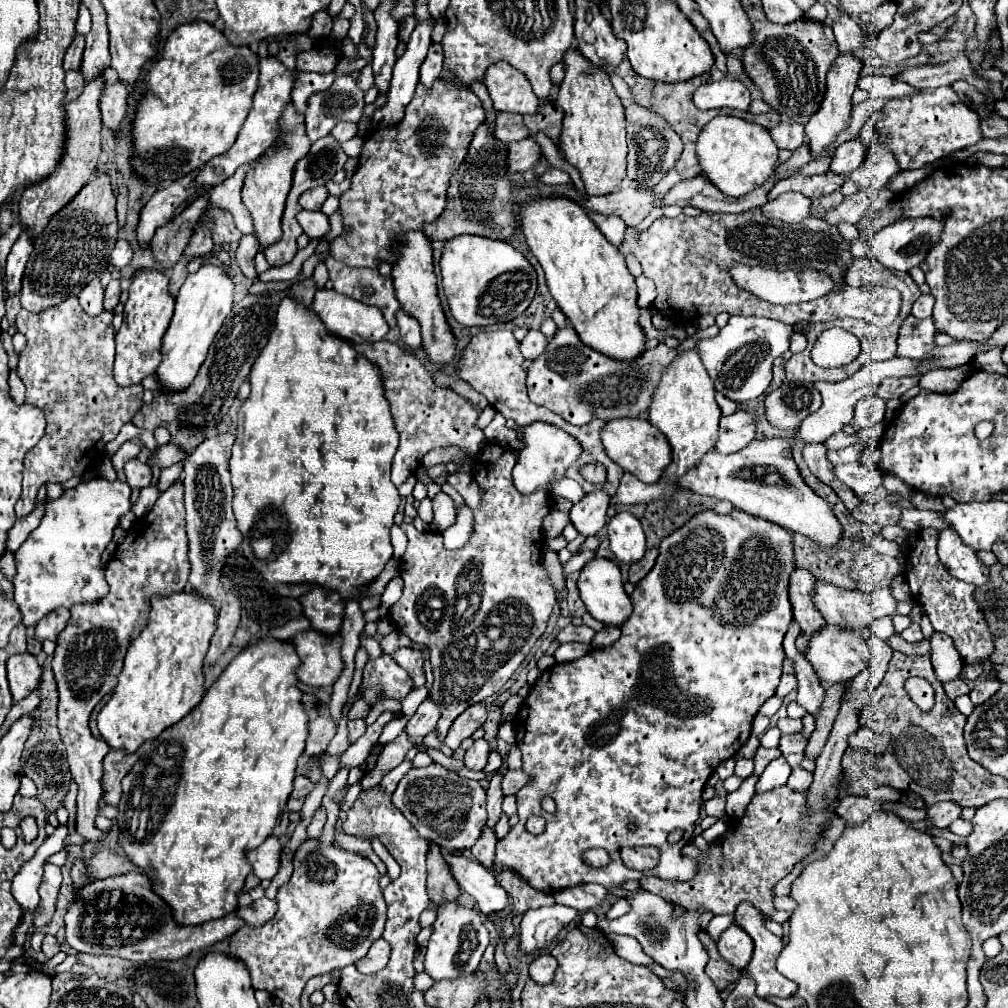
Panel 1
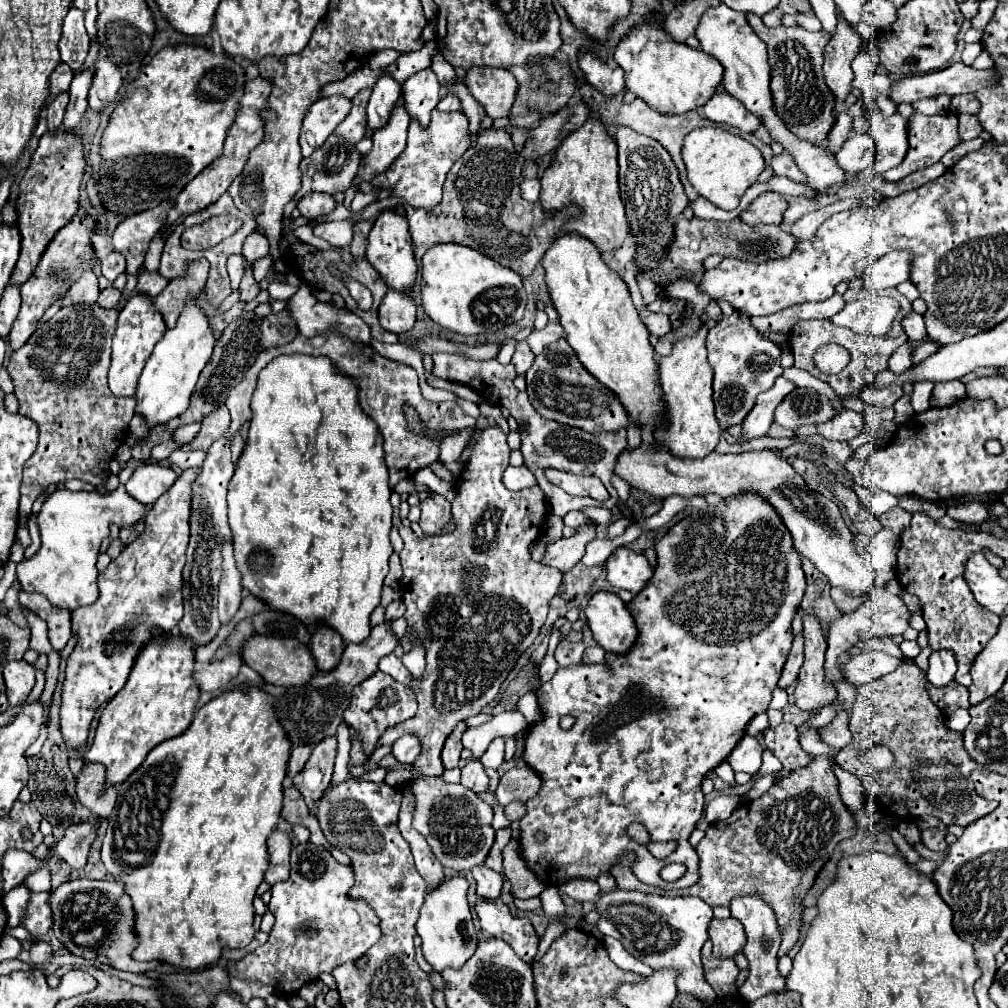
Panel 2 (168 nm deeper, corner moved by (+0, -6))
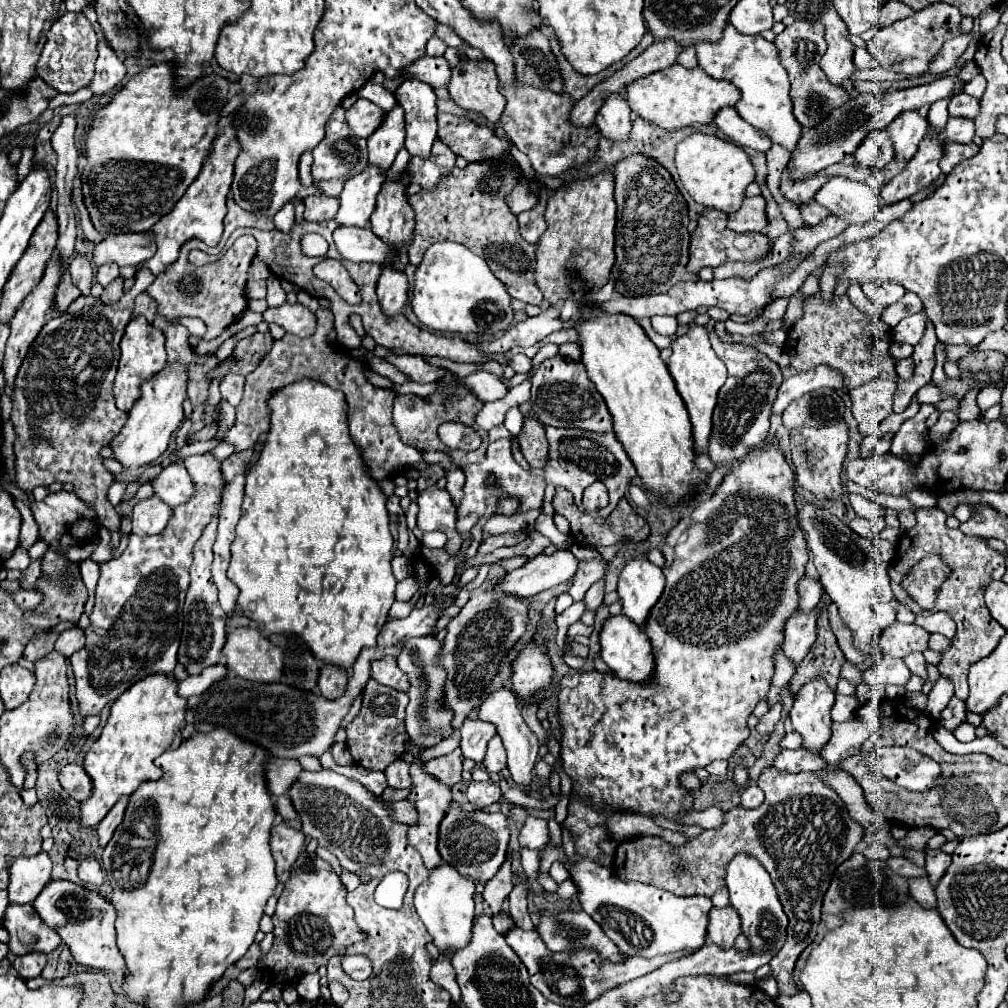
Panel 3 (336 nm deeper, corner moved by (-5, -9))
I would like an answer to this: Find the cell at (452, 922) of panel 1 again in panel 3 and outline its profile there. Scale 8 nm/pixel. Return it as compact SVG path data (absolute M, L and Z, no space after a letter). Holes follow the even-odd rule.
M441 864L439 868L431 870L431 876L427 882L423 882L415 892L415 910L423 924L427 926L427 932L433 938L433 944L439 948L439 956L455 954L457 950L465 948L471 938L471 928L475 920L473 912L473 892L475 884L473 880L461 876L457 870L453 870L447 864Z

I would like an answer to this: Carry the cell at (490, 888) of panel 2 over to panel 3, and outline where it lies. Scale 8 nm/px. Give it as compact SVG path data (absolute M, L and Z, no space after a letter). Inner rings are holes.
M501 910L499 914L493 914L493 926L495 926L495 930L497 930L499 934L505 934L505 932L513 926L513 920L511 920L509 914L505 914L505 912Z

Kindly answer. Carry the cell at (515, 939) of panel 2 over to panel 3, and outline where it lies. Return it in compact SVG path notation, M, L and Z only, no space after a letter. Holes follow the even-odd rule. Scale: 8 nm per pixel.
M513 926L505 932L505 942L515 950L515 954L521 958L521 962L529 970L531 984L551 1002L563 1004L563 1006L583 1006L589 1000L595 1000L605 990L619 986L627 980L633 980L637 976L643 976L651 972L653 968L659 968L661 964L675 960L675 954L659 956L659 958L629 958L627 962L615 964L609 960L603 960L595 950L583 948L583 950L571 950L569 954L551 954L551 950L545 946L543 938L537 934L537 930L523 930L519 926ZM553 956L553 958L551 958ZM553 960L553 964L551 964Z

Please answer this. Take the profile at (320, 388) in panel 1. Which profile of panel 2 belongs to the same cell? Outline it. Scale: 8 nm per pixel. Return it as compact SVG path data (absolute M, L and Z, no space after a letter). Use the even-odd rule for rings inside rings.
M278 355L258 377L258 387L252 395L252 421L250 421L250 431L248 431L248 443L236 463L236 471L232 481L228 483L228 523L232 529L232 537L234 537L234 557L236 557L236 567L242 573L242 587L248 589L254 597L262 599L264 603L268 603L274 611L284 611L294 615L296 619L300 619L304 625L314 627L316 623L332 627L334 631L338 631L342 635L344 645L348 643L362 643L368 635L370 635L370 615L372 611L380 605L380 595L382 595L382 583L384 577L388 575L388 557L392 555L392 545L388 539L388 533L392 529L392 505L390 505L390 487L388 487L388 469L384 469L384 449L380 443L380 433L376 431L376 423L372 423L372 419L368 419L368 415L364 415L364 411L360 411L360 405L356 403L356 387L352 387L352 383L348 383L348 379L340 379L340 375L336 375L336 371L332 371L332 363L328 363L328 359L322 357L310 357L310 355Z

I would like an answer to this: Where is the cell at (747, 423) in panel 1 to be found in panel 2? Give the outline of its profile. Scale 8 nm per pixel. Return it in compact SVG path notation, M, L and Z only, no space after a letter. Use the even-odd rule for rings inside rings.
M778 377L774 387L770 391L764 391L758 395L758 401L754 405L754 409L748 413L748 417L742 423L744 429L744 441L750 439L758 439L764 437L770 429L770 425L774 423L774 409L784 401L784 397L788 393L792 393L796 389L794 383L786 381L784 377Z

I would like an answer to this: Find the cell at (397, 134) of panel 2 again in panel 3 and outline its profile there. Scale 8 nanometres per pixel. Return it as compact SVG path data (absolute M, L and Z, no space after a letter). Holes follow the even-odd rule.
M367 166L359 176L345 182L339 196L341 208L335 216L337 224L365 228L377 206L377 194L385 182L385 172L377 166Z

